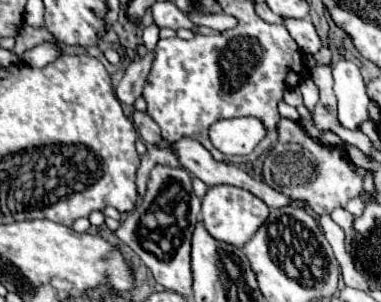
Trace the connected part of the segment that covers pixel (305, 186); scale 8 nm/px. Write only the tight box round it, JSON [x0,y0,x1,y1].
[262,119,364,215]

